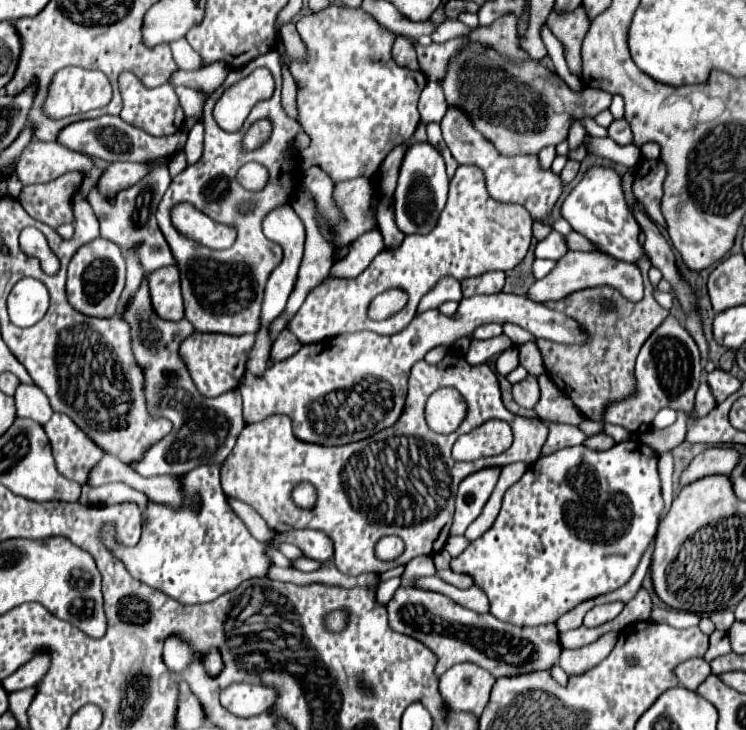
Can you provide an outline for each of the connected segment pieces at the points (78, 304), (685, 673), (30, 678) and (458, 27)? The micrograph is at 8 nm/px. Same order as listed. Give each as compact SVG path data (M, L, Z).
M95 238L93 242L77 248L67 270L67 300L77 312L93 318L115 316L123 284L125 284L125 258L121 250L113 246L113 242L105 238Z
M691 658L691 660L685 660L677 666L675 670L677 678L679 678L679 684L683 688L689 688L689 690L697 690L697 686L701 682L707 680L707 676L711 674L711 668L709 664L703 660L703 658Z
M40 653L4 679L1 684L8 693L35 686L39 680L45 678L49 666L51 666L49 655Z
M445 20L443 24L439 24L439 28L435 30L435 34L431 38L435 42L445 42L445 40L451 40L451 38L457 38L457 36L465 36L469 32L471 32L471 28L465 26L463 22L459 22L459 20Z

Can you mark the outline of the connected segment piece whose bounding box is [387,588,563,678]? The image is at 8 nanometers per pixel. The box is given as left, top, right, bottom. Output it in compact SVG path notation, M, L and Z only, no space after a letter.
M399 588L387 604L389 626L423 642L435 656L435 674L441 676L459 662L473 662L489 670L495 678L519 676L535 670L551 670L559 662L561 642L557 624L541 624L535 628L519 628L505 624L491 614L477 614L453 602L449 596L419 588Z

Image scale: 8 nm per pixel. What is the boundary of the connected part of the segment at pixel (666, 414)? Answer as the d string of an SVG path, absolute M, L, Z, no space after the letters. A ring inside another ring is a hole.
M665 408L665 410L661 410L661 412L655 416L653 428L667 428L667 426L671 426L673 422L675 422L675 412L673 412L671 408Z

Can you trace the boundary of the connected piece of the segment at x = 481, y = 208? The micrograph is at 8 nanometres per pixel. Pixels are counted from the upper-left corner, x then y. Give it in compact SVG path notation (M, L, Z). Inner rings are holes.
M459 166L455 178L449 184L449 200L439 218L439 224L429 234L409 234L403 244L393 250L383 250L359 276L339 278L325 276L323 284L311 288L305 304L293 316L286 328L299 338L301 344L321 342L340 334L370 330L382 335L397 334L415 316L419 300L445 276L459 282L477 278L493 270L511 270L527 254L531 244L529 212L523 206L501 206L485 188L485 174L477 166ZM401 288L409 294L405 308L385 322L373 322L367 318L369 302L389 290Z

